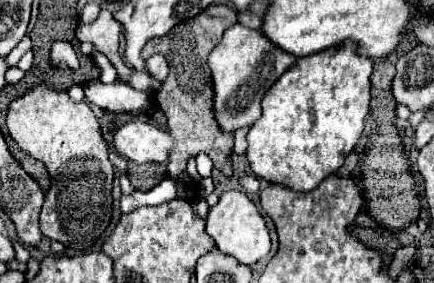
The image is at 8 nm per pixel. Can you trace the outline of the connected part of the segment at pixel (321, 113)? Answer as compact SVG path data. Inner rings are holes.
M355 41L297 59L265 93L263 113L247 133L247 159L253 173L299 191L311 191L321 179L335 173L363 133L371 75L373 61L357 53Z

